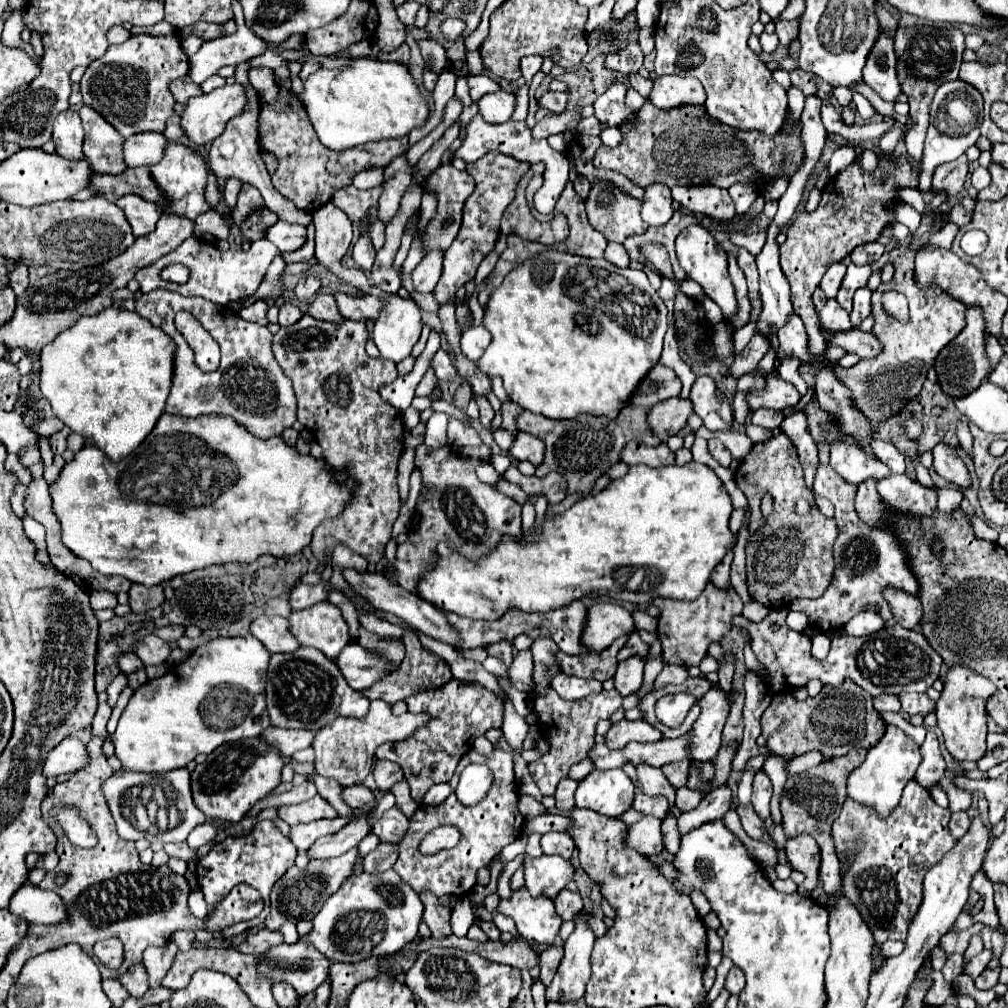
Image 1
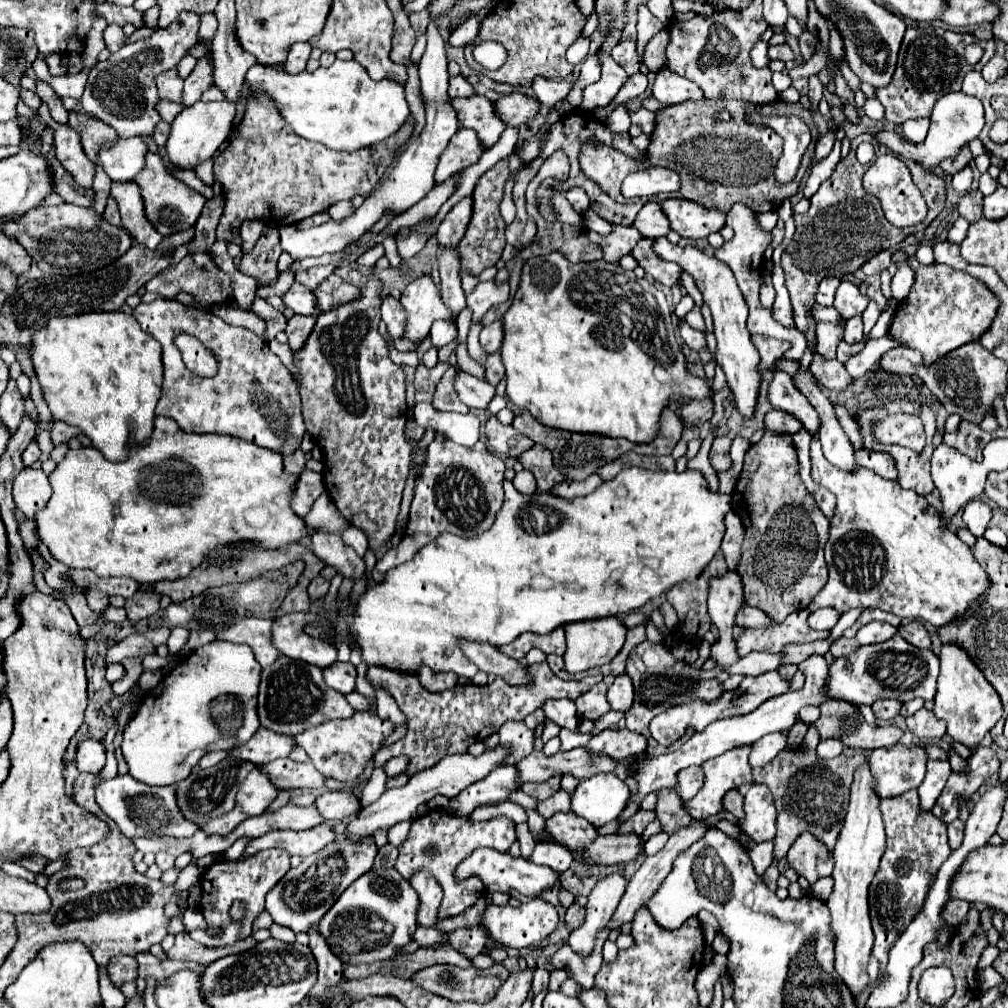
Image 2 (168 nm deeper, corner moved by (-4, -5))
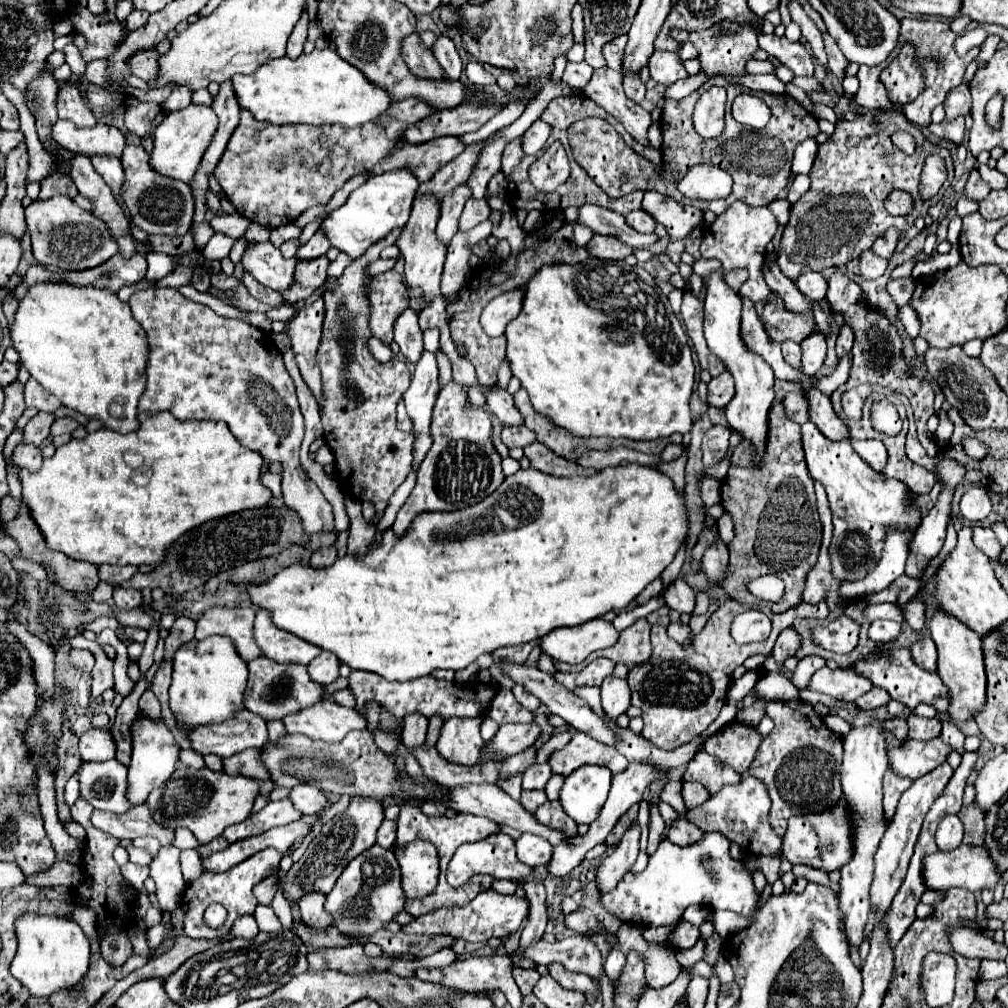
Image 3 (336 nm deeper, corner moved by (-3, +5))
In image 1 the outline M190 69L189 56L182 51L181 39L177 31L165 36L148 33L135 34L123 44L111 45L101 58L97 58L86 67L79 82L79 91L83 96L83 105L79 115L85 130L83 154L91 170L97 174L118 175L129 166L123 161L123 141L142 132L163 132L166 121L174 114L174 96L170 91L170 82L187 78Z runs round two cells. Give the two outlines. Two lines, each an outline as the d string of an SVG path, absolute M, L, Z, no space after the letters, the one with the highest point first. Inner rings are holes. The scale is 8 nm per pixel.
M177 31L165 36L135 34L123 44L108 47L104 56L86 67L79 91L83 104L99 112L123 138L142 132L158 133L166 129L166 121L174 114L177 105L169 84L187 78L189 69L189 56L182 51Z
M87 104L78 109L85 130L83 154L97 174L118 175L129 166L123 161L125 138Z

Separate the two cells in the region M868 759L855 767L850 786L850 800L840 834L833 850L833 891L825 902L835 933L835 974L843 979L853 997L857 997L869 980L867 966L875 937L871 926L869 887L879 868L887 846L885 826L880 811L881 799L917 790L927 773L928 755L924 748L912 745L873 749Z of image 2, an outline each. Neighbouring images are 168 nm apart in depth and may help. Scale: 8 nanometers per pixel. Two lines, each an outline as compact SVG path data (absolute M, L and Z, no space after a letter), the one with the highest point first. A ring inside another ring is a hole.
M893 745L893 747L873 749L867 753L871 771L875 778L875 790L879 798L885 799L903 795L906 791L917 790L927 773L928 755L924 748L912 745Z
M867 759L854 770L847 813L833 850L833 891L825 902L830 911L830 925L835 933L835 974L843 979L855 998L870 981L867 966L875 937L871 926L869 887L887 846L880 802L881 798L875 790L875 778Z

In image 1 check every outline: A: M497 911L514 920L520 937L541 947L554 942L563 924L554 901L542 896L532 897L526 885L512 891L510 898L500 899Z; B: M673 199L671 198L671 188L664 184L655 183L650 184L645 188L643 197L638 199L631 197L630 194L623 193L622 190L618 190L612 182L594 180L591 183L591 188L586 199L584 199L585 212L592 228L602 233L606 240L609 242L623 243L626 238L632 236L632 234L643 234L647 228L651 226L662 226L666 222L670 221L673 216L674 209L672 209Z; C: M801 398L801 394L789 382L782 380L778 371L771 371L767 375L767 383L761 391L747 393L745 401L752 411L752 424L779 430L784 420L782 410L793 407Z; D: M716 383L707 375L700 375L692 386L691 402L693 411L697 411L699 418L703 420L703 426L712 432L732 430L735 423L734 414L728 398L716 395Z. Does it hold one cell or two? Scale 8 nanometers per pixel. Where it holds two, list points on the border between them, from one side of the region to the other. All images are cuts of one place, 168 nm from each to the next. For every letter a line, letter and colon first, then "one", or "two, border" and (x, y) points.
A: one
B: two, border (641, 198), (641, 219), (649, 226)
C: two, border (752, 411), (761, 407), (781, 411)
D: one

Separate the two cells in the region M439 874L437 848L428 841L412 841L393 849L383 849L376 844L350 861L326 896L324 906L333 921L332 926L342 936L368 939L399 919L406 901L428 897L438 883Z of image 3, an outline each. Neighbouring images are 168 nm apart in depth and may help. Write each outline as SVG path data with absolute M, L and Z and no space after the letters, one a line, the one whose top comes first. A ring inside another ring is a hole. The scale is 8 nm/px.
M428 841L393 848L401 867L401 883L408 900L428 897L438 883L440 874L437 848Z
M373 845L373 848L350 861L326 896L324 906L333 921L332 926L342 936L354 940L371 938L374 933L385 929L388 923L399 919L408 901L401 880L401 867L394 850Z

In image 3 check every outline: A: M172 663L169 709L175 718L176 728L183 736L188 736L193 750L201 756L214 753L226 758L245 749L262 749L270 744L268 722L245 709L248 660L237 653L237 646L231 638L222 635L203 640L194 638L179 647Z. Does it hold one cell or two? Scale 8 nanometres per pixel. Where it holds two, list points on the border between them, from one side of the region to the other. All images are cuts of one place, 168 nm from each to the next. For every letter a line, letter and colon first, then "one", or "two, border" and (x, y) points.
A: two, border (244, 709), (232, 719), (195, 727), (188, 735)

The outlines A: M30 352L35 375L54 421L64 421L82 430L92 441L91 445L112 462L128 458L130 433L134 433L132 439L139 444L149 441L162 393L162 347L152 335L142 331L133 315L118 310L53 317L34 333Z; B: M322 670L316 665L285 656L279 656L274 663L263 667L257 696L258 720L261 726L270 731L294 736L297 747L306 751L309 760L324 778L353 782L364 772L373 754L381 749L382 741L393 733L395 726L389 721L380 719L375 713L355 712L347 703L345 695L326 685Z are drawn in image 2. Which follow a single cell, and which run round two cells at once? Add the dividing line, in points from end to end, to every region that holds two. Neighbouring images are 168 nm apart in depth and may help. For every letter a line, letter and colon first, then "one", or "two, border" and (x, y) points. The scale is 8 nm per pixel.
A: one
B: two, border (355, 712), (347, 718), (325, 720), (319, 725), (311, 726), (294, 736)

